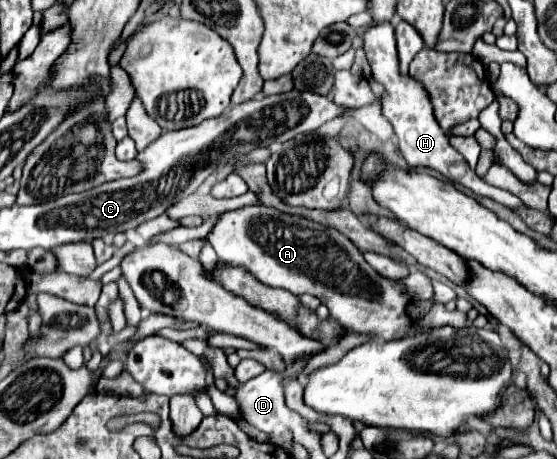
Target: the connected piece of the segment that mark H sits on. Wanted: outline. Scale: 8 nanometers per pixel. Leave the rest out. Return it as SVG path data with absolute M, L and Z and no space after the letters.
M374 22L372 26L368 26L368 30L362 34L364 40L364 52L366 58L372 66L372 76L383 85L386 90L386 96L382 98L382 114L386 116L386 120L394 126L394 132L398 136L398 150L404 156L404 160L408 162L408 166L426 166L432 170L438 170L442 176L446 176L452 182L458 182L466 188L470 188L472 192L480 194L480 196L488 196L512 210L524 208L522 200L516 198L510 192L504 192L500 188L488 186L482 178L478 178L466 164L466 160L462 158L462 154L448 142L446 132L440 128L440 124L436 122L434 114L432 114L432 104L428 102L428 94L426 90L420 86L420 82L416 82L410 76L400 76L398 72L398 54L396 54L396 40L394 40L394 28L390 22Z

